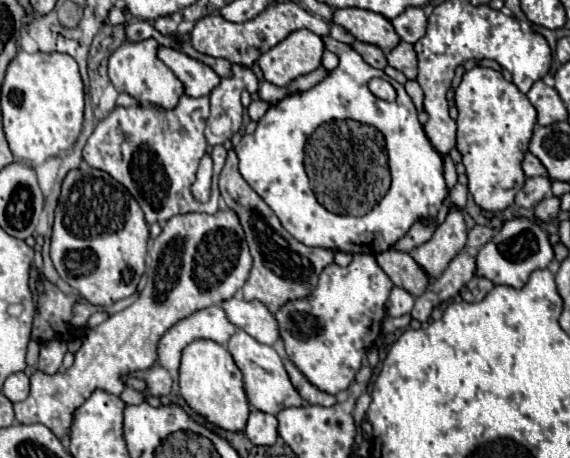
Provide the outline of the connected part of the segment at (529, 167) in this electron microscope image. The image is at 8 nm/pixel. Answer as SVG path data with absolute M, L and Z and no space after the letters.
M530 152L526 154L522 168L524 168L524 174L526 174L528 178L530 178L530 176L548 176L544 164L542 164L534 154L530 154Z

